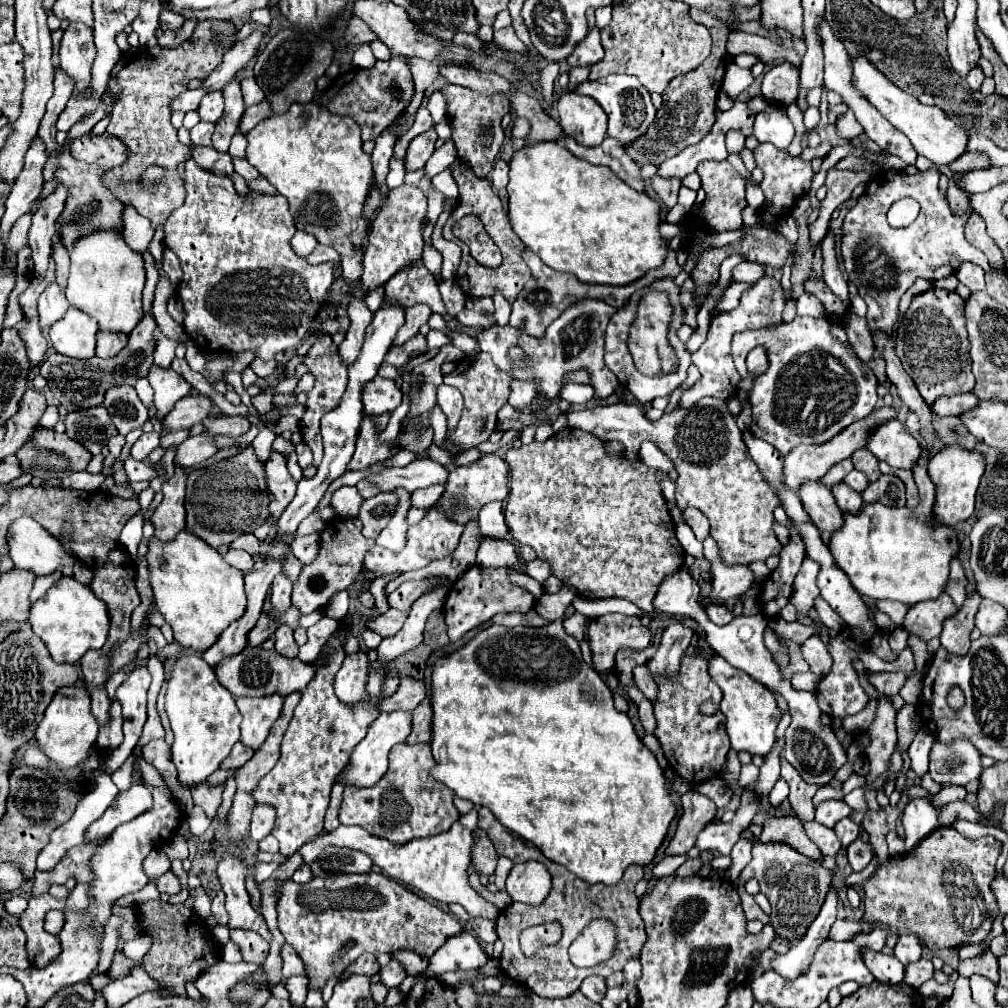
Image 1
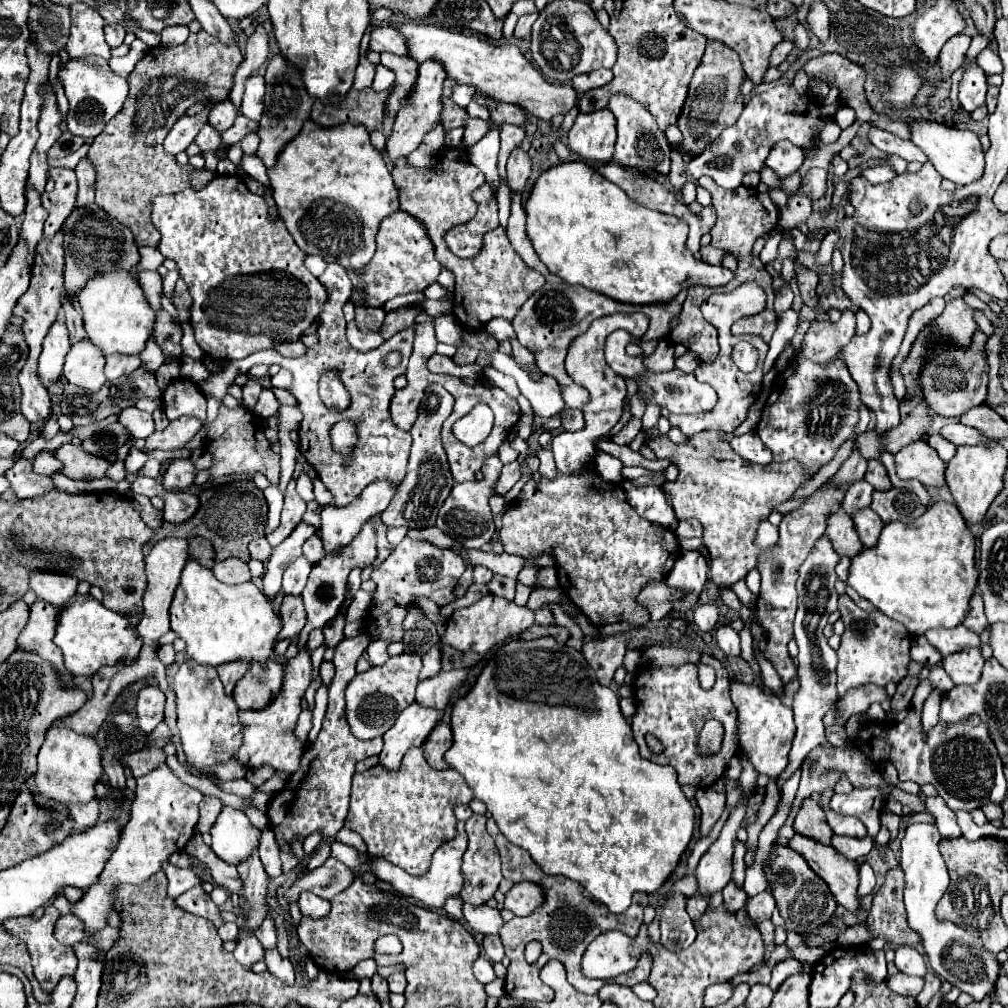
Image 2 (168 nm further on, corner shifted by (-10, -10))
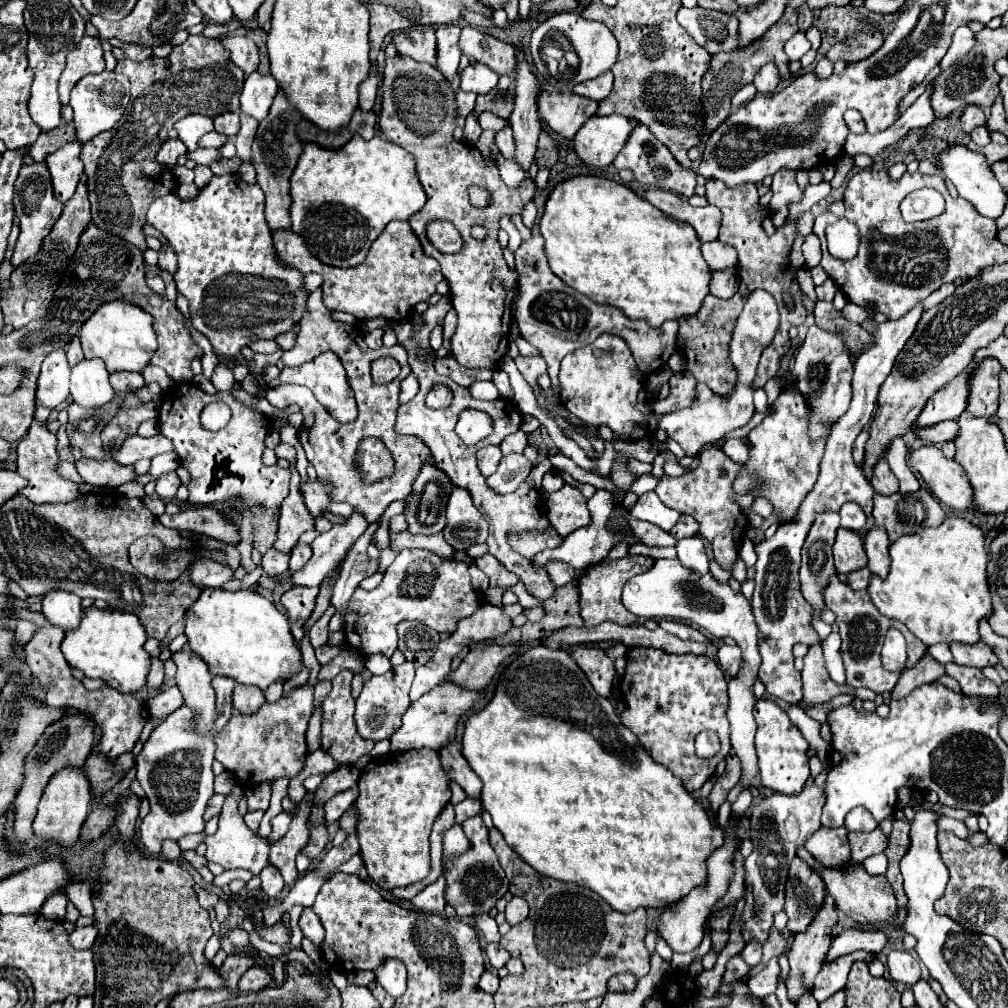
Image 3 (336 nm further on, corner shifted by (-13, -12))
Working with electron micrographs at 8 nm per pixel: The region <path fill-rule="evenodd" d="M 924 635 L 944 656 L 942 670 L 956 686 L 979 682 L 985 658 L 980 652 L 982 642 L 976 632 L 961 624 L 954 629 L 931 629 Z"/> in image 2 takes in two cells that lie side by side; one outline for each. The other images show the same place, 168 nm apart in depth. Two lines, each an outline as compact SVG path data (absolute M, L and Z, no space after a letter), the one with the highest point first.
M963 624L954 629L931 629L924 635L944 657L965 649L981 650L980 636Z
M979 649L961 650L956 654L945 656L942 660L942 670L947 672L956 686L972 686L982 678L985 658Z

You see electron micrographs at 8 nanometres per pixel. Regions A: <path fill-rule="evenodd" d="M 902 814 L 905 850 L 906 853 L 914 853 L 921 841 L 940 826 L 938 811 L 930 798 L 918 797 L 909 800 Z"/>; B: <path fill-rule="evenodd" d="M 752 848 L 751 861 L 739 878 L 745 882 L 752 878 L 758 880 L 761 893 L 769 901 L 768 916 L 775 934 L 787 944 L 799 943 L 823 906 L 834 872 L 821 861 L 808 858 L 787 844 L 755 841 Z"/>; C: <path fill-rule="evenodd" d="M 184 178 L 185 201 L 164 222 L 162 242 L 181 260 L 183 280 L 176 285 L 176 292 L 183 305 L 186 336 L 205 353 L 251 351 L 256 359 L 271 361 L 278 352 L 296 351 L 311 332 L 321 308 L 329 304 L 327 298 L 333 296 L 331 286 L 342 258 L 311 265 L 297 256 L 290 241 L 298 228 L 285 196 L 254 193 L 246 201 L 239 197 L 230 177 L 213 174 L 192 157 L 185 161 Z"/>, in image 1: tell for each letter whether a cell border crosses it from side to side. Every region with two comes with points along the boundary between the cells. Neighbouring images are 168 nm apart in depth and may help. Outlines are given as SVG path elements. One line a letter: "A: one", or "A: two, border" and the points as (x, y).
A: one
B: one
C: one

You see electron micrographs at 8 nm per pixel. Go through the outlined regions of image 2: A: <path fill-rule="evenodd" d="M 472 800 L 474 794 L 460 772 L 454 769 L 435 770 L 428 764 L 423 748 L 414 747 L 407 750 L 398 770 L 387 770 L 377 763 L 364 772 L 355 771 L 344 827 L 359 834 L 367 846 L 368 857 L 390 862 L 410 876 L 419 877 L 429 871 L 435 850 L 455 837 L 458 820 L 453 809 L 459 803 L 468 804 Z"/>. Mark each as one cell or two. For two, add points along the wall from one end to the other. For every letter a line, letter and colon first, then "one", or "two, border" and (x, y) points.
A: one

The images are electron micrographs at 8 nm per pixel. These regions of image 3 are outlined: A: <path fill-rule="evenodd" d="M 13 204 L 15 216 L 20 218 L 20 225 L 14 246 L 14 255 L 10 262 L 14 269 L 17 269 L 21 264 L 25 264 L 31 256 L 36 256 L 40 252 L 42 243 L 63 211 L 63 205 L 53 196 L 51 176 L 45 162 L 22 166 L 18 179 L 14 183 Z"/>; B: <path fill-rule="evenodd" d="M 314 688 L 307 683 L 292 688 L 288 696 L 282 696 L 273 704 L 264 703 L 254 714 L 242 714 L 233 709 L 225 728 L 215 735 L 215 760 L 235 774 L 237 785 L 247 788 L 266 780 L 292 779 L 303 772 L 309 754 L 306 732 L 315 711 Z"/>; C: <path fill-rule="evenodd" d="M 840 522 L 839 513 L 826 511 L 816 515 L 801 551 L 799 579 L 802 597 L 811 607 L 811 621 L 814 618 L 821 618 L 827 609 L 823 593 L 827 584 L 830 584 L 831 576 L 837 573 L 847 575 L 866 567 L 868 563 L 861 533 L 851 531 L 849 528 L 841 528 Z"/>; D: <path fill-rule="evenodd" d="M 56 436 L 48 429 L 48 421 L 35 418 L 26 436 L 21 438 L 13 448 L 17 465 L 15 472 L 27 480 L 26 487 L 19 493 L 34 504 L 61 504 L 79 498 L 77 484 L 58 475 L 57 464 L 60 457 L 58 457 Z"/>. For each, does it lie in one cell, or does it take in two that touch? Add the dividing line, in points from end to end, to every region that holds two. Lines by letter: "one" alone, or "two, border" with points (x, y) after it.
A: one
B: one
C: two, border (839, 526), (835, 531), (832, 545), (834, 567), (837, 572)
D: one

